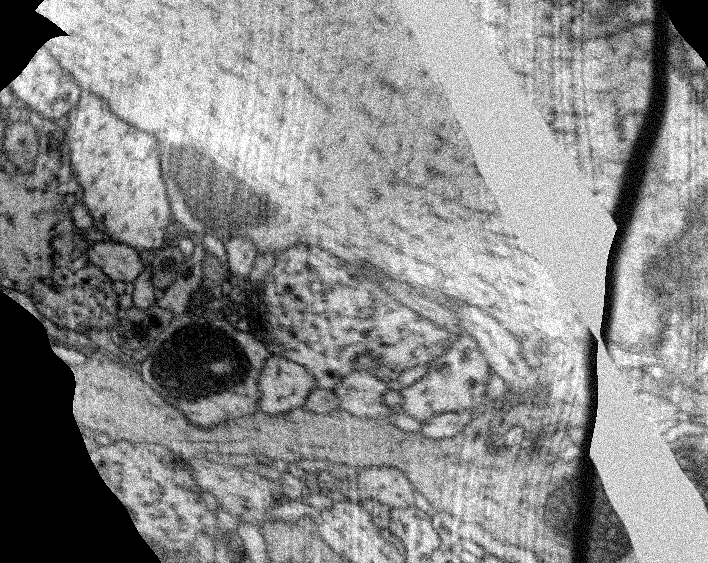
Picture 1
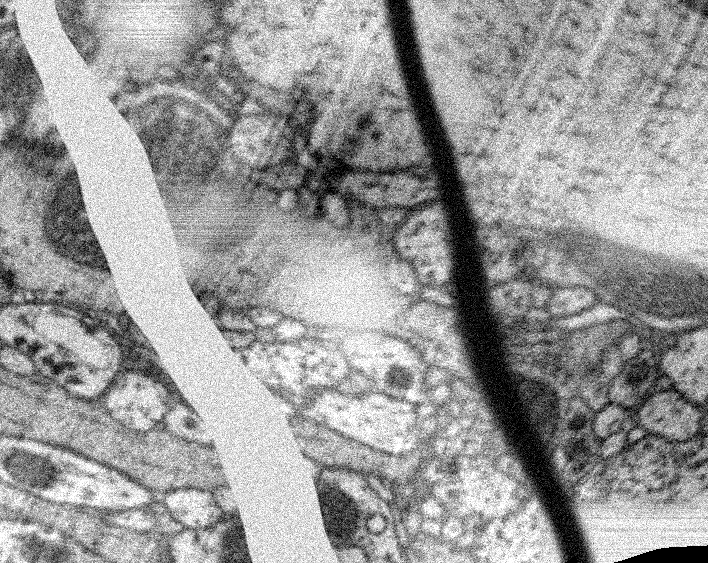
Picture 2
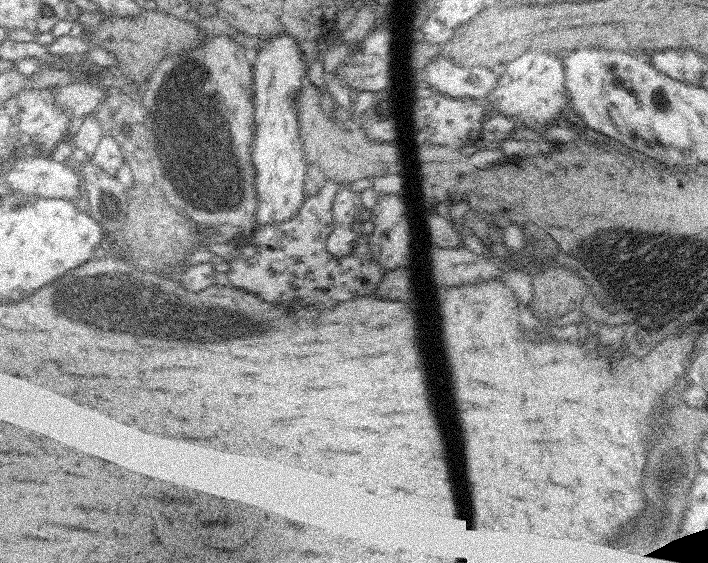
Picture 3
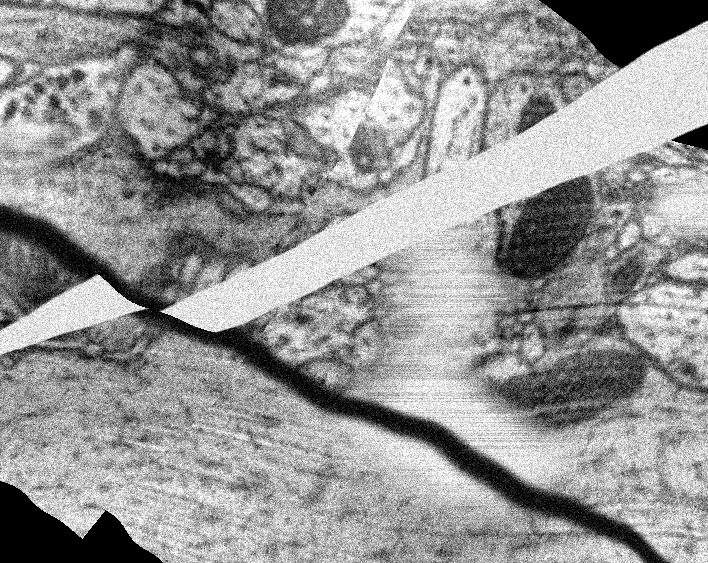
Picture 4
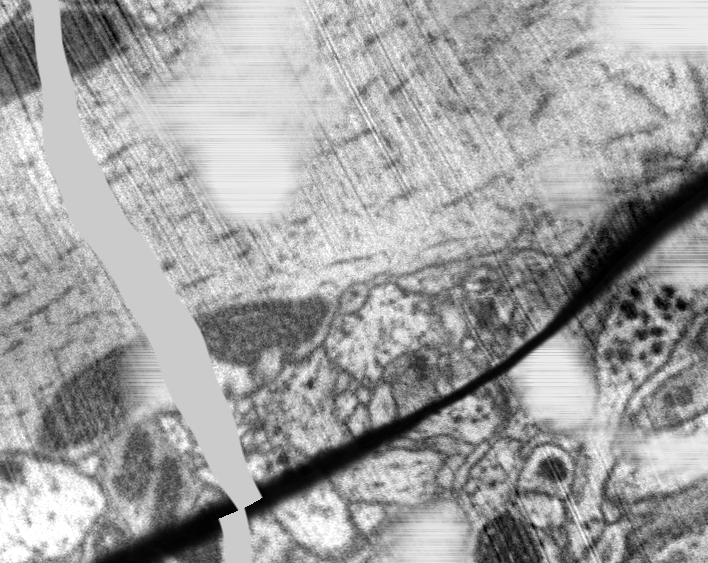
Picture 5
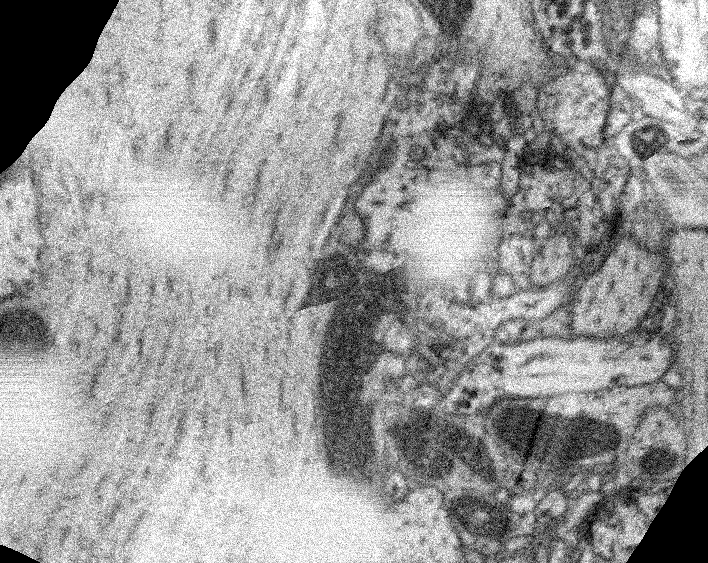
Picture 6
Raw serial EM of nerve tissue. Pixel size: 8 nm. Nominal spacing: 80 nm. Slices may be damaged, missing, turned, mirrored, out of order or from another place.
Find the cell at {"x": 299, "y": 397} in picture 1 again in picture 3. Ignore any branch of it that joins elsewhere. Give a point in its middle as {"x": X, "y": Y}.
{"x": 279, "y": 157}

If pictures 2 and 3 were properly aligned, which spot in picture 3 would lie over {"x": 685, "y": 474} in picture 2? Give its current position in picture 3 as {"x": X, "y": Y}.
{"x": 1, "y": 137}

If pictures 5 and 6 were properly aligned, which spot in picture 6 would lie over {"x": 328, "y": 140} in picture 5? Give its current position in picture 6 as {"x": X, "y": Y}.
{"x": 202, "y": 174}

